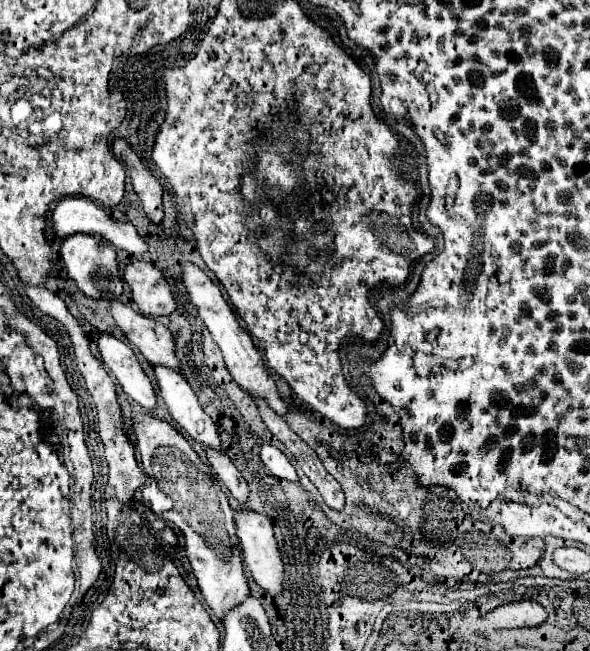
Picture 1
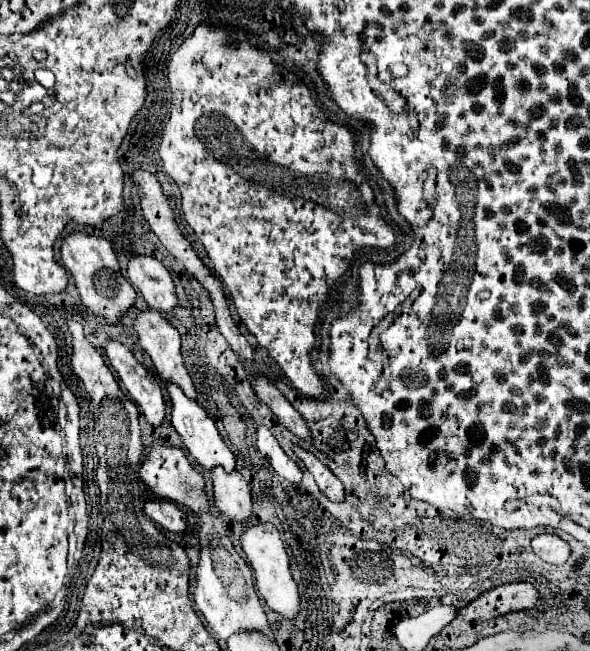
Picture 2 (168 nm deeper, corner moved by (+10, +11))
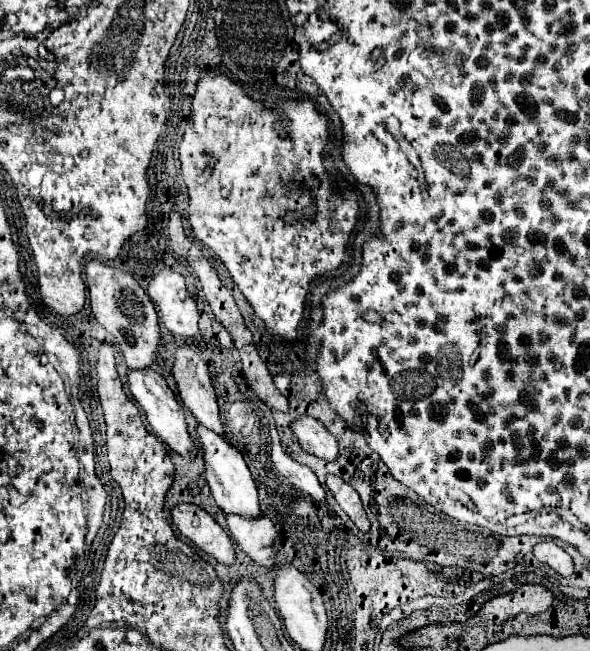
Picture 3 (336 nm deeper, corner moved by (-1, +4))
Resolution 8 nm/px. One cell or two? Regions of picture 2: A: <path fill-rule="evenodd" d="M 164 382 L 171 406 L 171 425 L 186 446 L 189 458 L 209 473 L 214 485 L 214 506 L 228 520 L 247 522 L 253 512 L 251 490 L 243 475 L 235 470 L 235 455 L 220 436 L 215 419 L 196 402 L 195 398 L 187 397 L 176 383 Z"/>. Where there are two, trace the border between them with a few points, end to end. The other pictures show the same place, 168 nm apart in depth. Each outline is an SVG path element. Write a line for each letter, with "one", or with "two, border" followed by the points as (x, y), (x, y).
A: two, border (234, 470), (226, 470), (222, 466), (216, 465), (208, 472)

